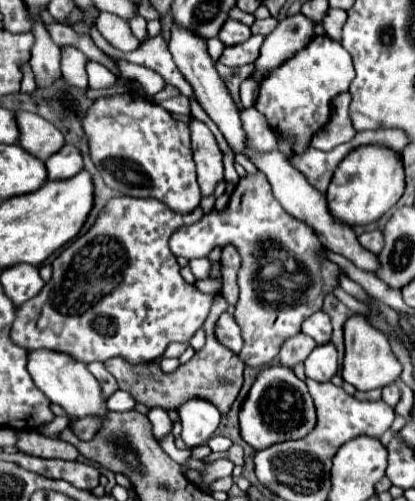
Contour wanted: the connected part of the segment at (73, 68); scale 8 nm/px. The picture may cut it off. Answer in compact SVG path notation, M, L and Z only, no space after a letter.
M62 46L62 78L70 86L78 86L88 90L88 74L86 74L88 58L74 46Z

